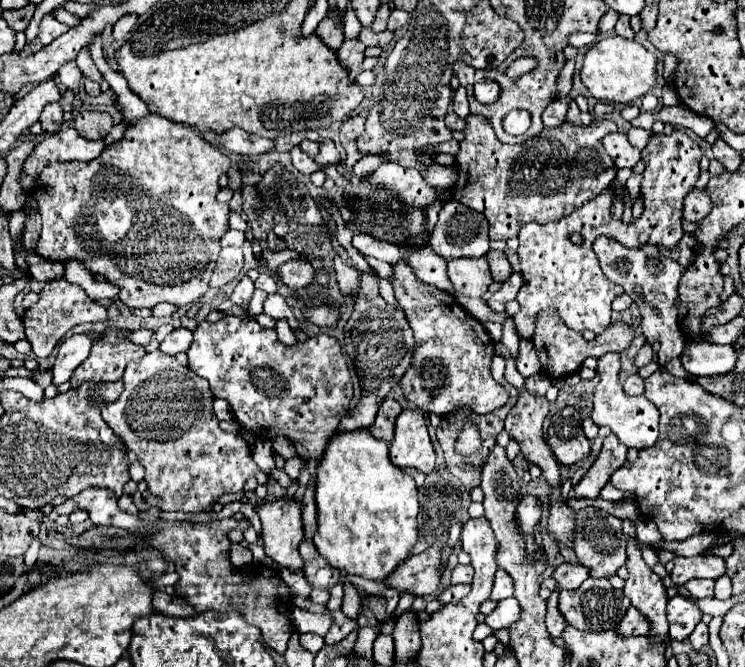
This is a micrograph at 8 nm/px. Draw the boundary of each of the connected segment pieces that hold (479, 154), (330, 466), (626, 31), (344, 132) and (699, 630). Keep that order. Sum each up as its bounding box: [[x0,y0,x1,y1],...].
[[453,115,617,239],[315,429,417,581],[615,15,633,39],[339,115,365,171],[689,621,709,651]]

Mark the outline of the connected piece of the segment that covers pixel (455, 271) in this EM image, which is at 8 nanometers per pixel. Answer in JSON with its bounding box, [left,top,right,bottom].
[449,259,491,297]

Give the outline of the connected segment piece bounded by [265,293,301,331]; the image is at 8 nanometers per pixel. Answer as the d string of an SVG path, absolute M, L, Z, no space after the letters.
M279 293L267 295L267 299L265 299L265 313L271 315L271 317L275 317L275 319L287 319L289 327L293 331L301 331L301 323L293 315L293 309L285 303L285 299Z

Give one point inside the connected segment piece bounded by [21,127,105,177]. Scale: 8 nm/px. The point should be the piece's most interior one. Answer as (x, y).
(66, 145)

